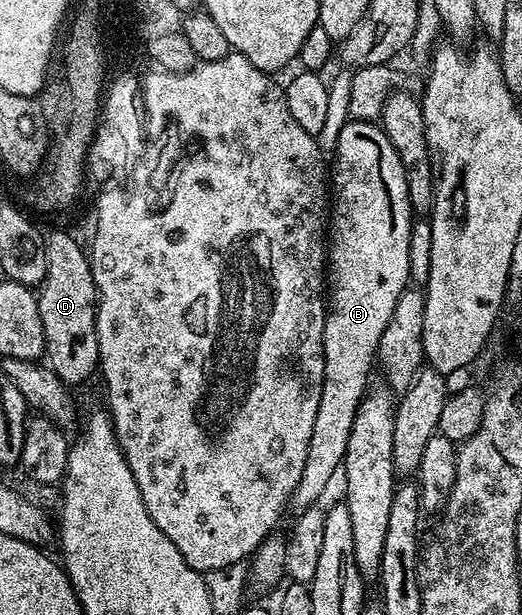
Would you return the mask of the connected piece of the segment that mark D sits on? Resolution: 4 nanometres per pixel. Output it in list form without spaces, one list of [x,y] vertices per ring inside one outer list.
[[[54,230],[45,235],[46,259],[48,268],[42,281],[37,287],[38,307],[40,308],[40,324],[44,324],[44,340],[46,341],[45,361],[51,370],[60,376],[60,380],[67,384],[82,382],[85,378],[95,377],[99,369],[98,337],[96,336],[96,316],[98,315],[98,293],[96,284],[92,280],[90,259],[84,246],[81,246],[66,230]]]

